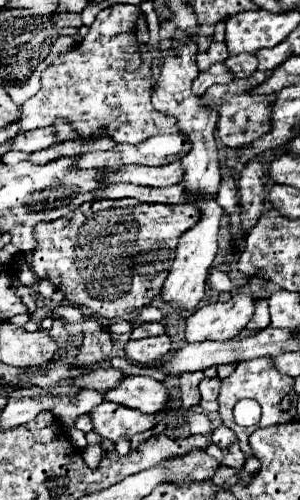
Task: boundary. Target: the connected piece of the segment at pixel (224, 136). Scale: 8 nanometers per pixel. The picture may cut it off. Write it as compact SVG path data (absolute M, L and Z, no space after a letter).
M257 71L255 75L247 77L247 79L235 79L227 85L219 85L219 87L211 87L211 91L207 91L207 95L203 95L203 101L209 101L209 95L217 107L219 113L219 139L231 147L231 149L239 149L239 147L249 147L253 141L261 139L263 135L267 135L271 131L271 107L275 103L275 95L253 95L253 89L257 85L261 85L265 79L269 79L271 71L261 73Z

